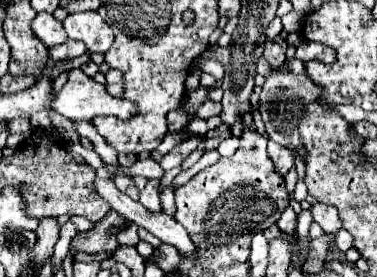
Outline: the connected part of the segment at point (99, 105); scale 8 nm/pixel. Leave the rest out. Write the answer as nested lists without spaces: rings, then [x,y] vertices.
[[[81,68],[69,72],[67,84],[59,90],[53,110],[75,122],[93,120],[95,116],[117,116],[131,118],[135,114],[135,102],[115,98],[107,92],[105,84],[95,82]]]

